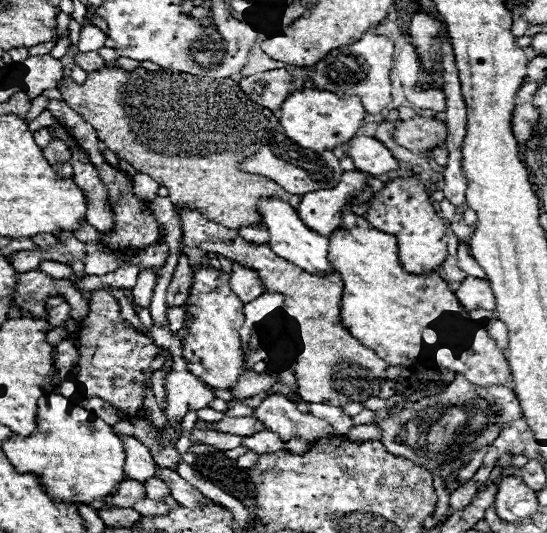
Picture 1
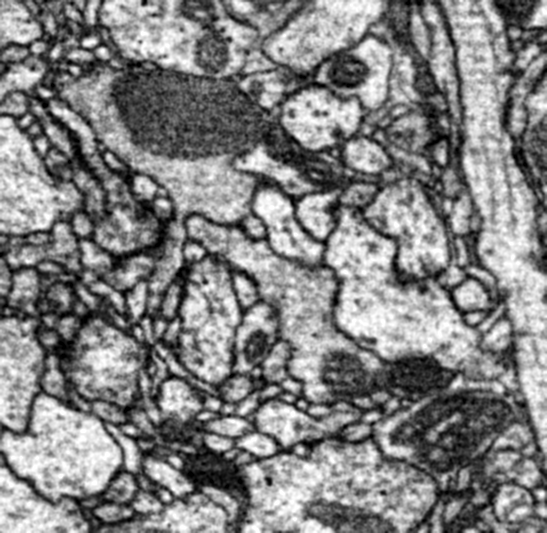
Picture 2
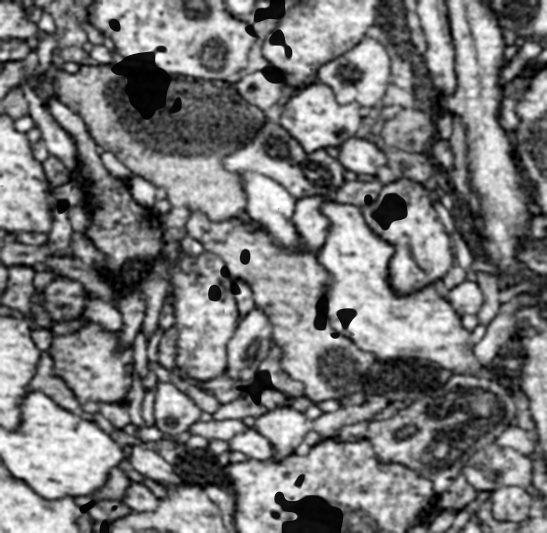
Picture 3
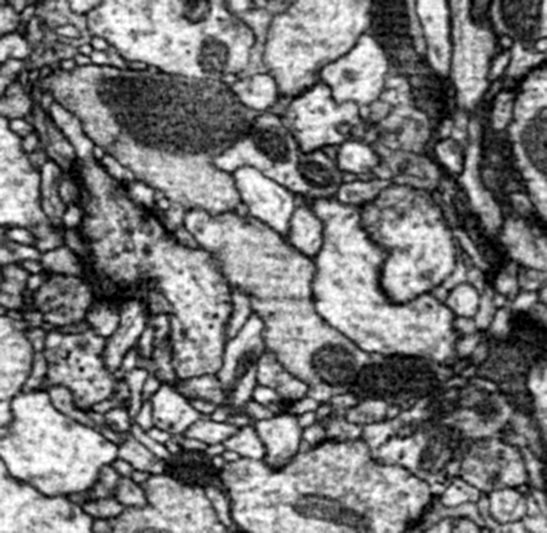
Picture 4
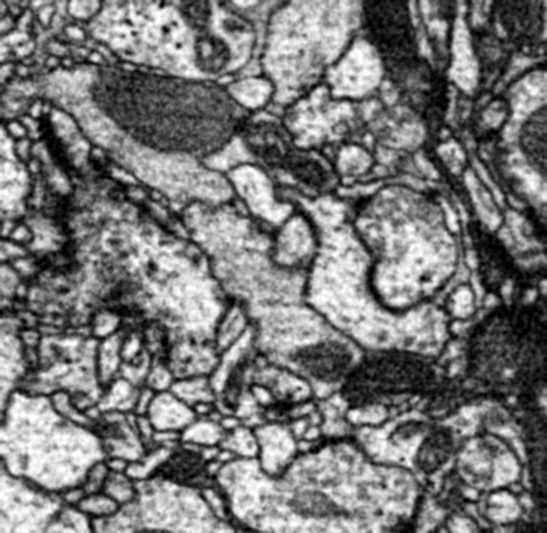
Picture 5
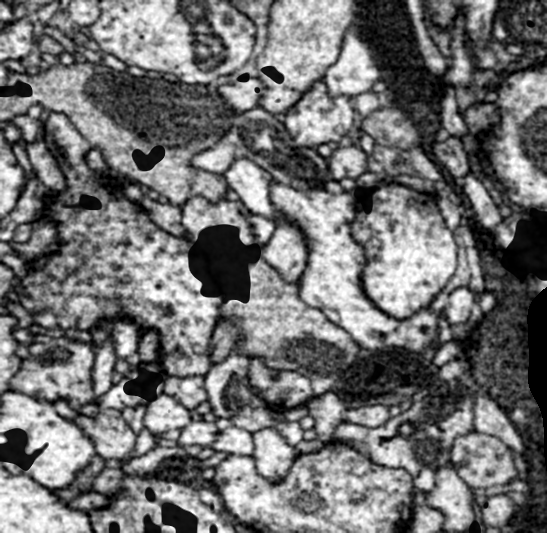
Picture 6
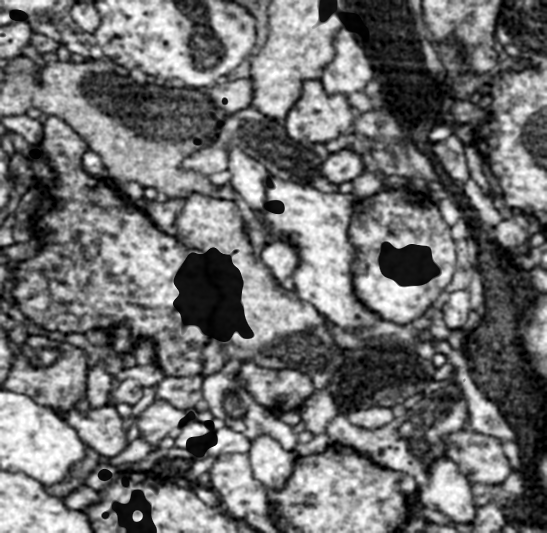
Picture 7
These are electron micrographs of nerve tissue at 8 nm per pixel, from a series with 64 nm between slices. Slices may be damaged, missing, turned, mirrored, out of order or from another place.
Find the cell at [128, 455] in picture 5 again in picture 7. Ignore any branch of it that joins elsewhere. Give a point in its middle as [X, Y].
[103, 430]

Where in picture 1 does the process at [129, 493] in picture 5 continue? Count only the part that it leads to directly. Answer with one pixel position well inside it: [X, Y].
[148, 507]

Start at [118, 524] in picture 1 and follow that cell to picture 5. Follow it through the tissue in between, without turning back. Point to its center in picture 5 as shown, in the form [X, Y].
[99, 506]

